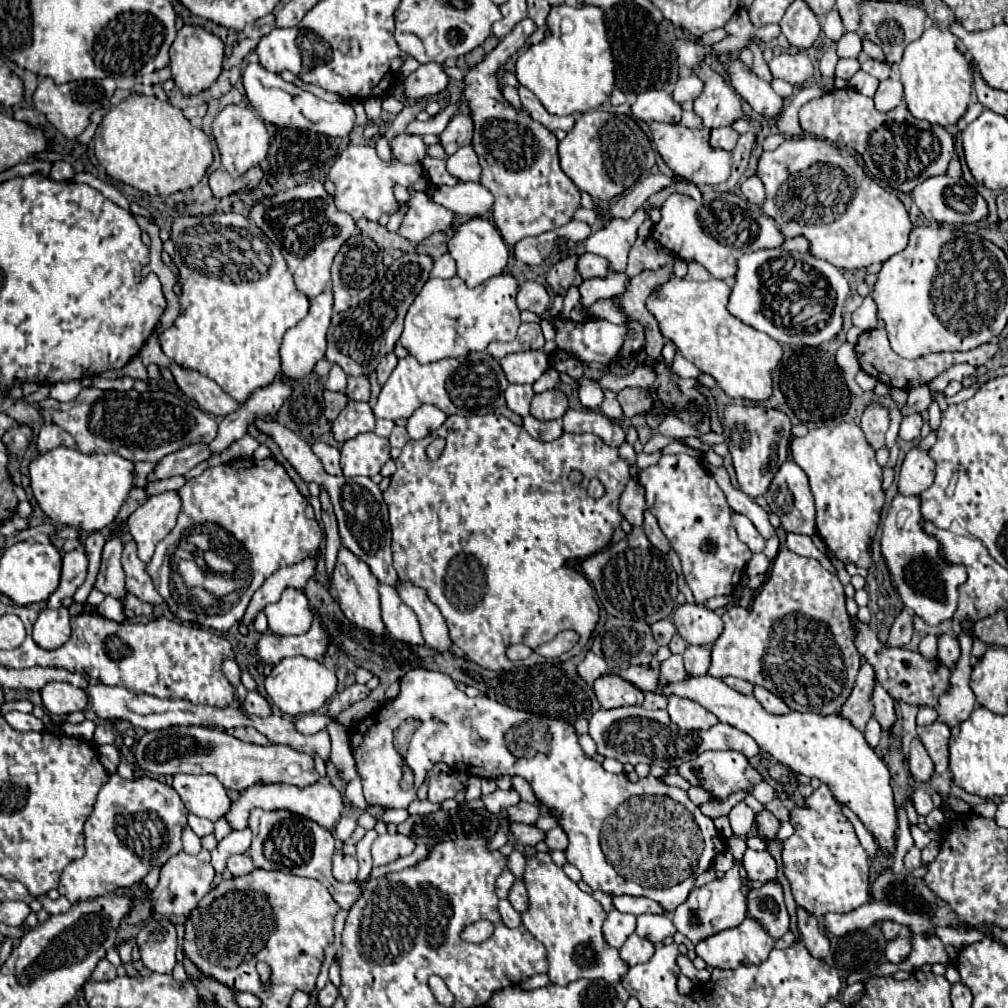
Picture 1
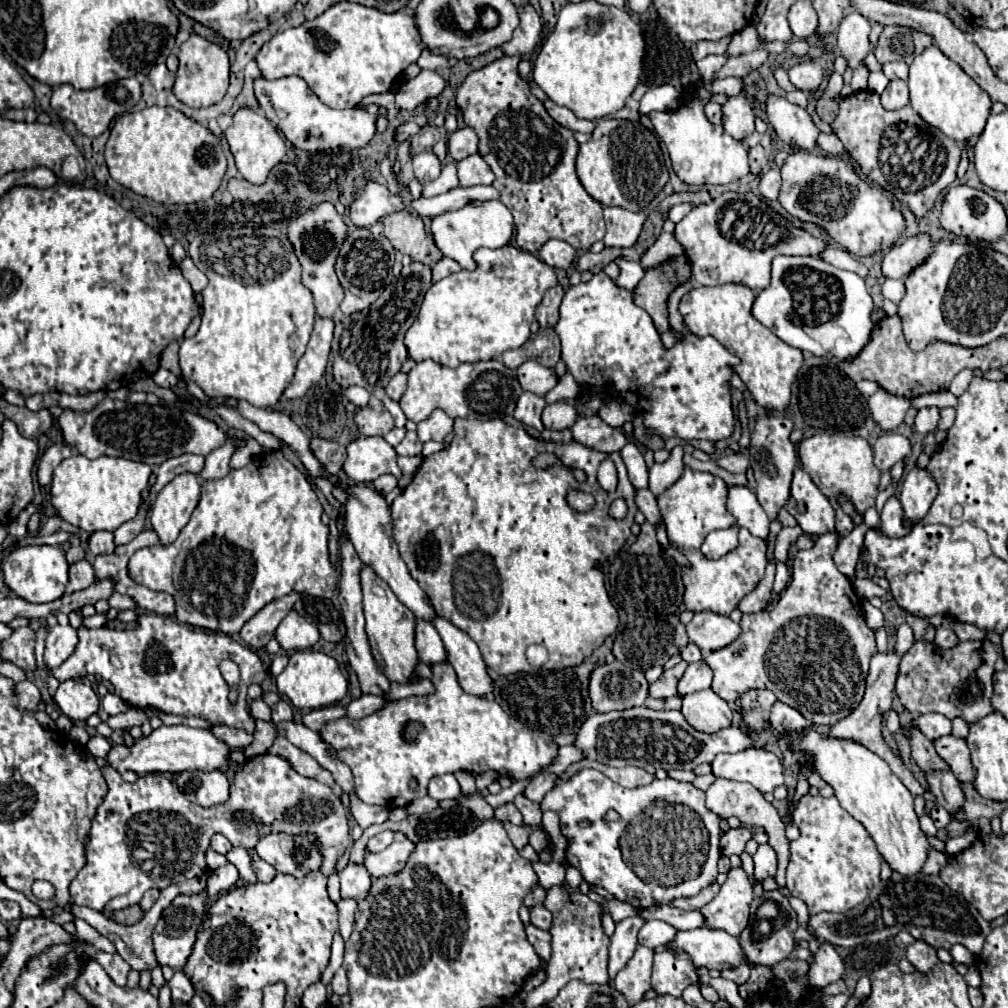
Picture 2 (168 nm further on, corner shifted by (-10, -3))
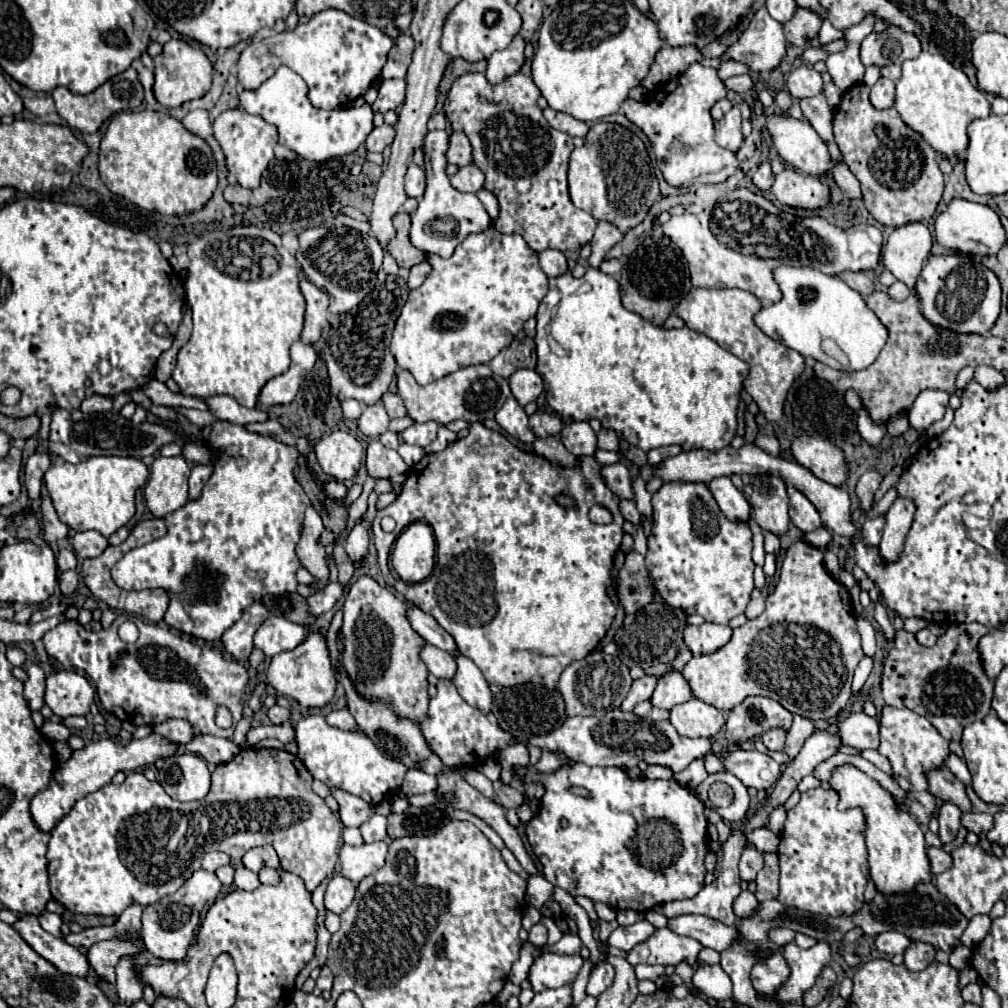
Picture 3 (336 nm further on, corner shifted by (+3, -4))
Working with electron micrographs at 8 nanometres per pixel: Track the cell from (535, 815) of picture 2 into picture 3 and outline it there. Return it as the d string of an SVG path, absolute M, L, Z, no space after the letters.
M501 780L494 781L493 787L495 797L503 807L513 809L513 807L519 807L519 805L525 803L525 797L523 797L523 793L519 789L515 789L511 785L505 785Z

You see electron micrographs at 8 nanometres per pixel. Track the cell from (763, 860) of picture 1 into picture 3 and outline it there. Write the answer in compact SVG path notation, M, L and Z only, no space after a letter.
M745 847L739 859L739 875L743 881L753 881L757 871L763 867L763 855L755 847Z

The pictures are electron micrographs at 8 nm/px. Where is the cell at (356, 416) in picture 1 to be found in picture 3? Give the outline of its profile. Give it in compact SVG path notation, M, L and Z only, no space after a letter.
M375 403L375 405L369 405L369 407L363 407L363 413L359 417L359 431L363 433L363 437L369 437L369 439L375 439L379 437L381 433L387 431L389 427L389 415L383 407L383 403Z

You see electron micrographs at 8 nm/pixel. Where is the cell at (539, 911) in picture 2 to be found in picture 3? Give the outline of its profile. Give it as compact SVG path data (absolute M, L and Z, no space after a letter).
M543 923L533 925L533 929L529 931L529 943L535 947L543 947L547 943L547 927Z

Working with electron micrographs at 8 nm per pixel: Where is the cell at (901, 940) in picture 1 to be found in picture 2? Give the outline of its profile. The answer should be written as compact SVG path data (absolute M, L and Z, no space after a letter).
M916 940L916 942L912 942L912 944L906 948L906 960L908 960L918 972L928 972L928 970L938 962L936 950L934 950L930 944L922 942L922 940Z

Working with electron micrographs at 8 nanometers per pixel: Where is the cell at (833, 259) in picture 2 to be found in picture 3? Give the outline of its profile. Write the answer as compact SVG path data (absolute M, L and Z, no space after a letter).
M843 273L843 277L841 277L851 289L855 289L855 291L859 291L863 297L869 297L875 289L873 289L873 279L871 279L871 275L867 275L867 273Z

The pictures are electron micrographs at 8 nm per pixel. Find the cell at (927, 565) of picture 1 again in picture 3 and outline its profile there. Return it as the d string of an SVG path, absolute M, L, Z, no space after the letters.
M883 517L865 521L863 527L861 527L861 539L863 539L863 543L869 545L869 547L877 547L879 537L883 533L883 527L885 527L885 519Z

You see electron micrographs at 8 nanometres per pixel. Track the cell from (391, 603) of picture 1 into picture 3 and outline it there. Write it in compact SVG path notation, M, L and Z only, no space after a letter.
M425 645L423 647L423 661L427 665L427 669L437 677L437 679L453 679L455 673L457 673L457 663L455 663L455 657L441 651L441 649L435 649L433 645Z

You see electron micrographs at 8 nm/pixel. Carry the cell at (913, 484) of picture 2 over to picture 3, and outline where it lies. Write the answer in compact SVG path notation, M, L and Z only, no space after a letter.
M897 499L887 511L885 515L887 525L883 531L883 539L879 543L879 555L885 563L899 561L905 537L913 521L913 513L915 513L915 505L911 505L911 501L907 499Z

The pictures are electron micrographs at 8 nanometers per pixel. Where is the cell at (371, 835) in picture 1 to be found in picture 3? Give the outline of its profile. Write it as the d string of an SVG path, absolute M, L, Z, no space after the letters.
M373 815L371 819L367 819L361 827L361 835L365 839L365 843L375 843L375 841L383 841L387 837L387 817L385 815Z

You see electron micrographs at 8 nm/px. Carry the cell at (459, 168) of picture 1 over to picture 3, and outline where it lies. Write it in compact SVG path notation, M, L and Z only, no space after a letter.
M471 163L467 167L461 167L453 177L451 177L451 183L457 191L471 191L471 193L477 193L481 187L483 187L483 173Z

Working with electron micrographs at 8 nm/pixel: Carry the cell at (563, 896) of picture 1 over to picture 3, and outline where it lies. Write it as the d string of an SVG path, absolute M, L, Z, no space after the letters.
M543 953L529 971L529 979L535 993L541 993L551 987L573 983L583 965L581 955L555 955Z

